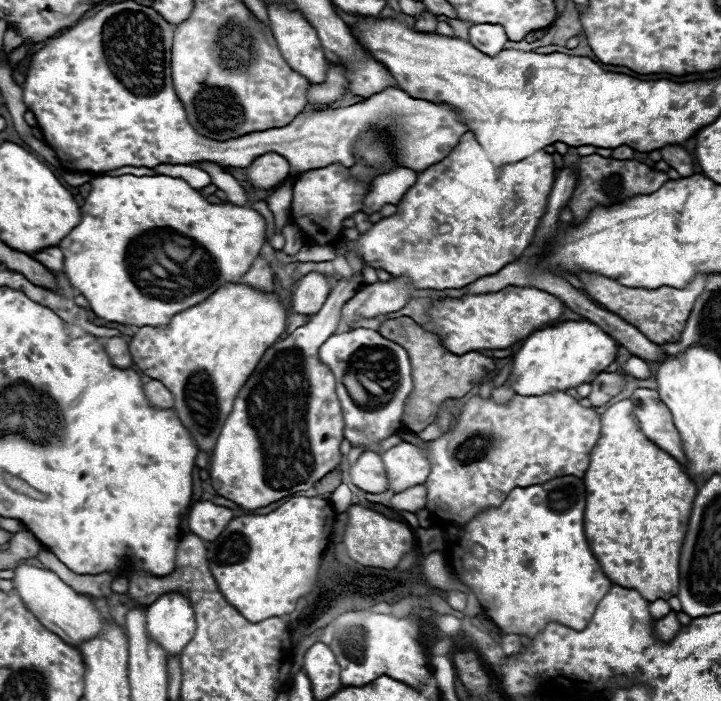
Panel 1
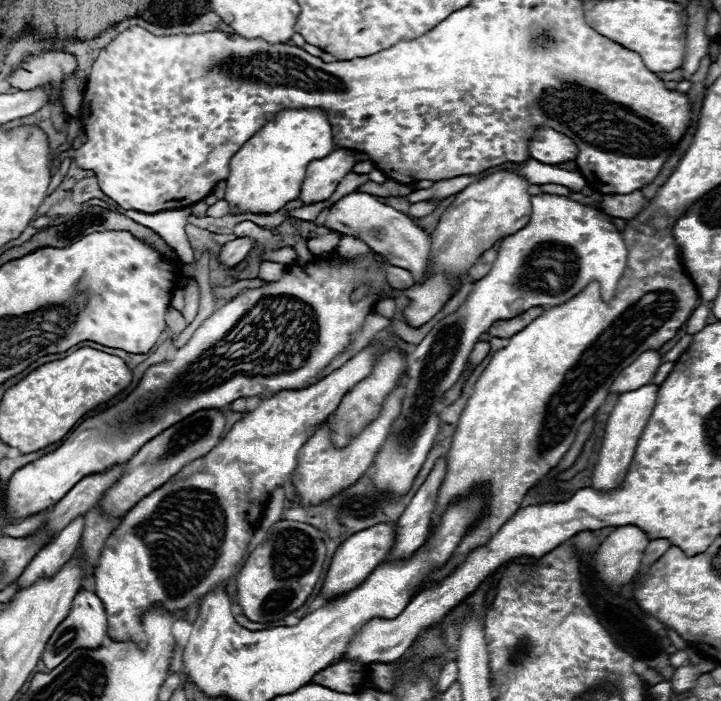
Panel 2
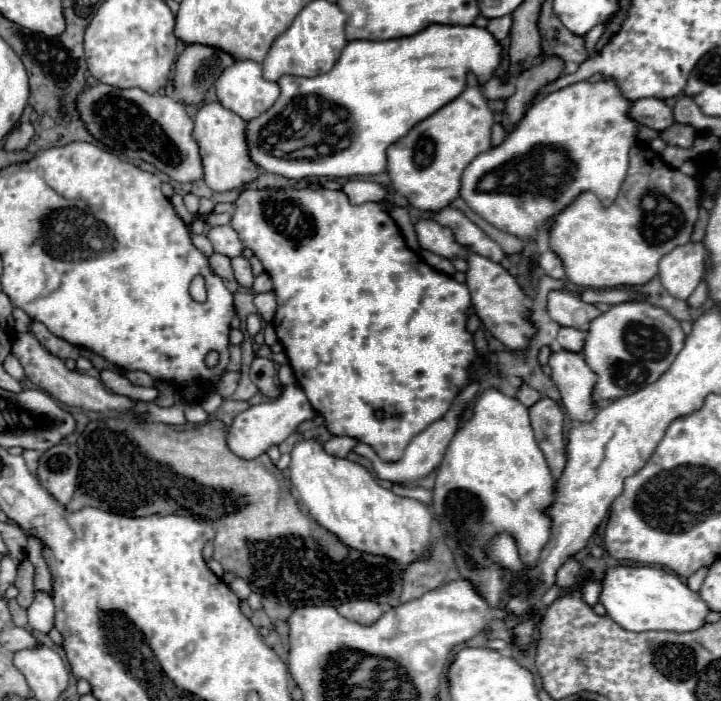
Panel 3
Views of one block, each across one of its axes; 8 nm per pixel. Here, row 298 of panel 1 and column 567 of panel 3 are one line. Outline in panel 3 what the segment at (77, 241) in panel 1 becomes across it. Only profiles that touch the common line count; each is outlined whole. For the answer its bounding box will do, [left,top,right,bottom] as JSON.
[460,80,636,240]

